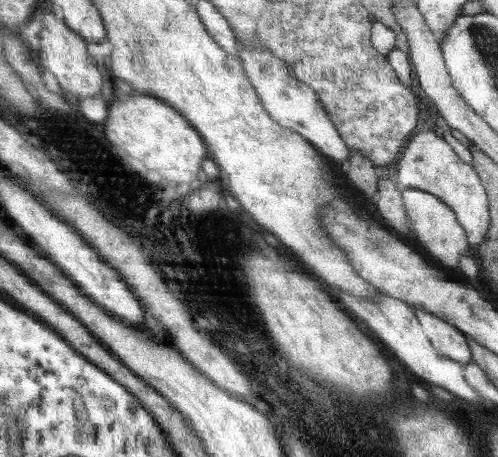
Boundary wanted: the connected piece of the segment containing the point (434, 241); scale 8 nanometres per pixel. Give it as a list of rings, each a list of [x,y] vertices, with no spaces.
[[[401,188],[401,195],[416,240],[420,240],[420,244],[426,246],[432,256],[440,258],[440,262],[448,266],[448,270],[460,270],[458,258],[462,254],[470,255],[471,246],[467,241],[466,228],[459,222],[455,211],[443,199],[427,191]]]

